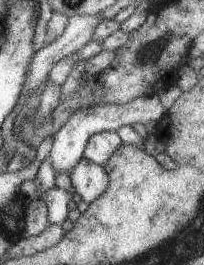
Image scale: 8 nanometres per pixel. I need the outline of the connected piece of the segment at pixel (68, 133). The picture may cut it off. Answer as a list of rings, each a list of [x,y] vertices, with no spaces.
[[[158,94],[141,96],[126,104],[91,104],[74,111],[66,122],[54,133],[53,147],[49,153],[51,164],[56,171],[70,175],[72,169],[84,157],[84,149],[89,138],[96,133],[109,130],[117,131],[120,127],[132,123],[150,123],[159,121],[166,109],[161,104]]]

